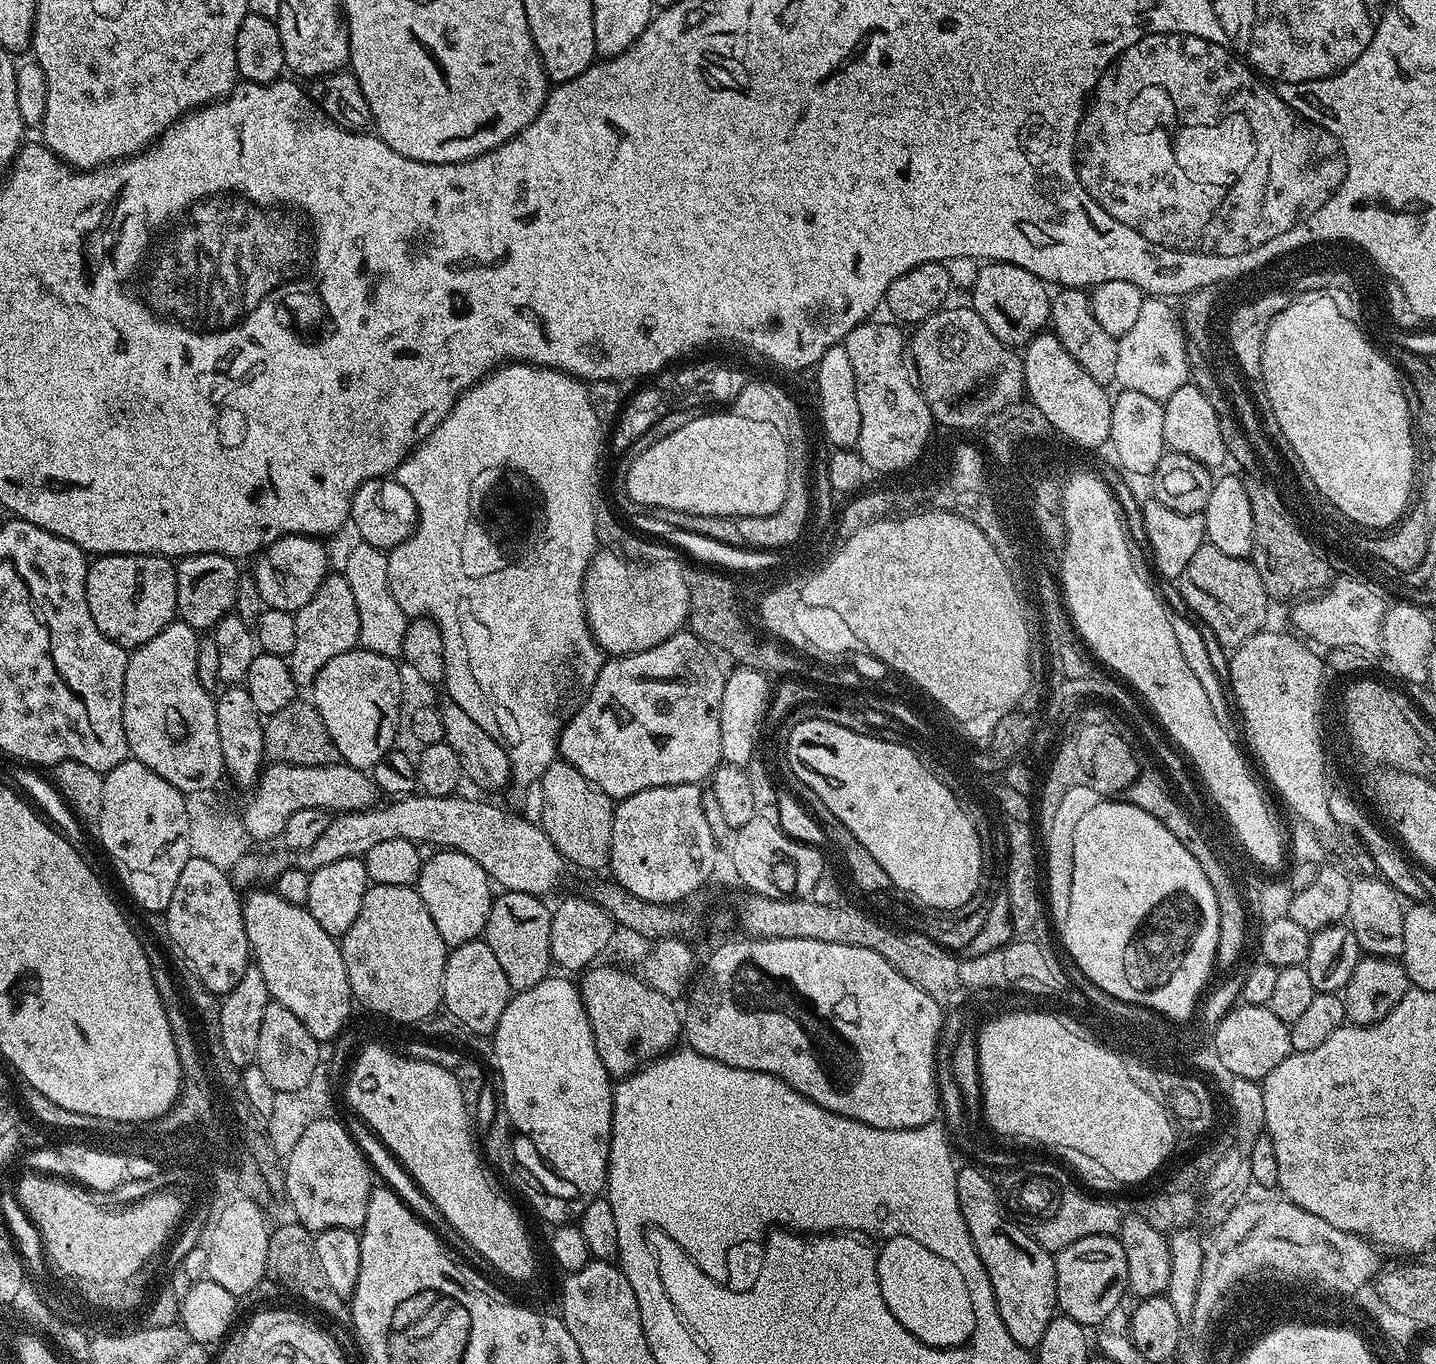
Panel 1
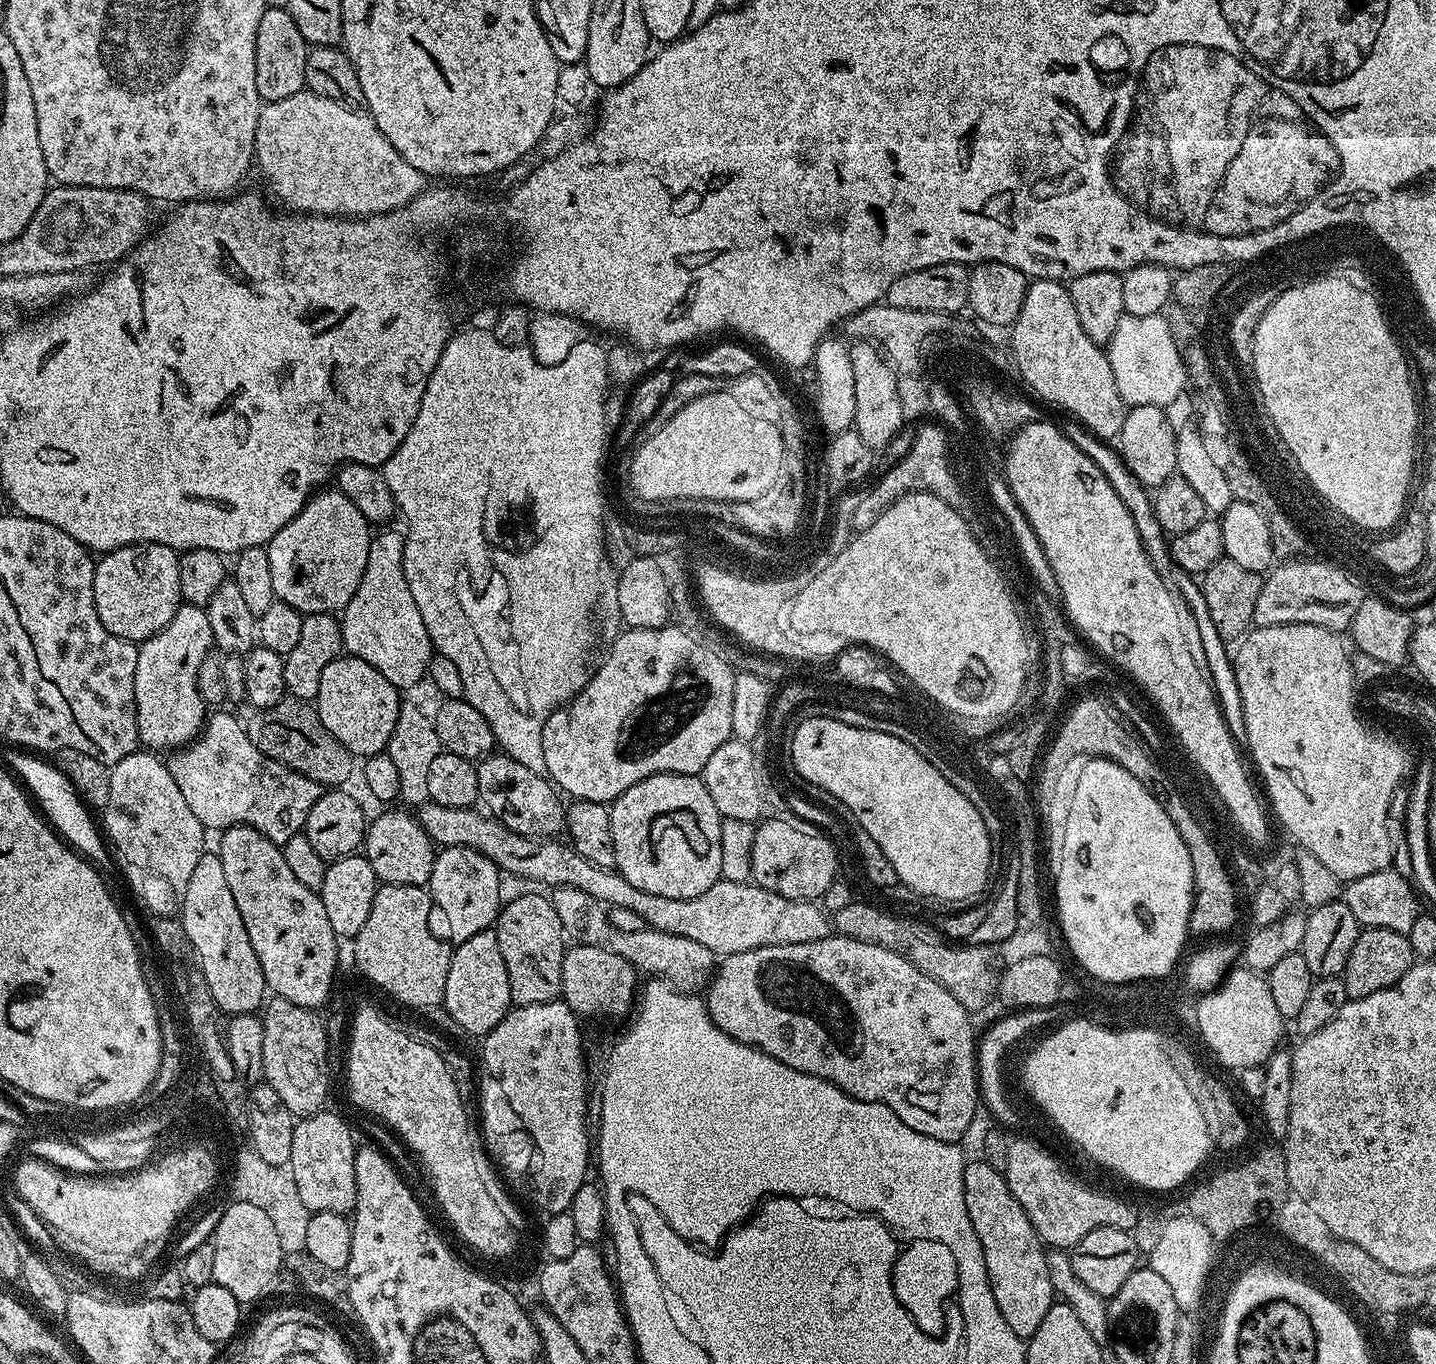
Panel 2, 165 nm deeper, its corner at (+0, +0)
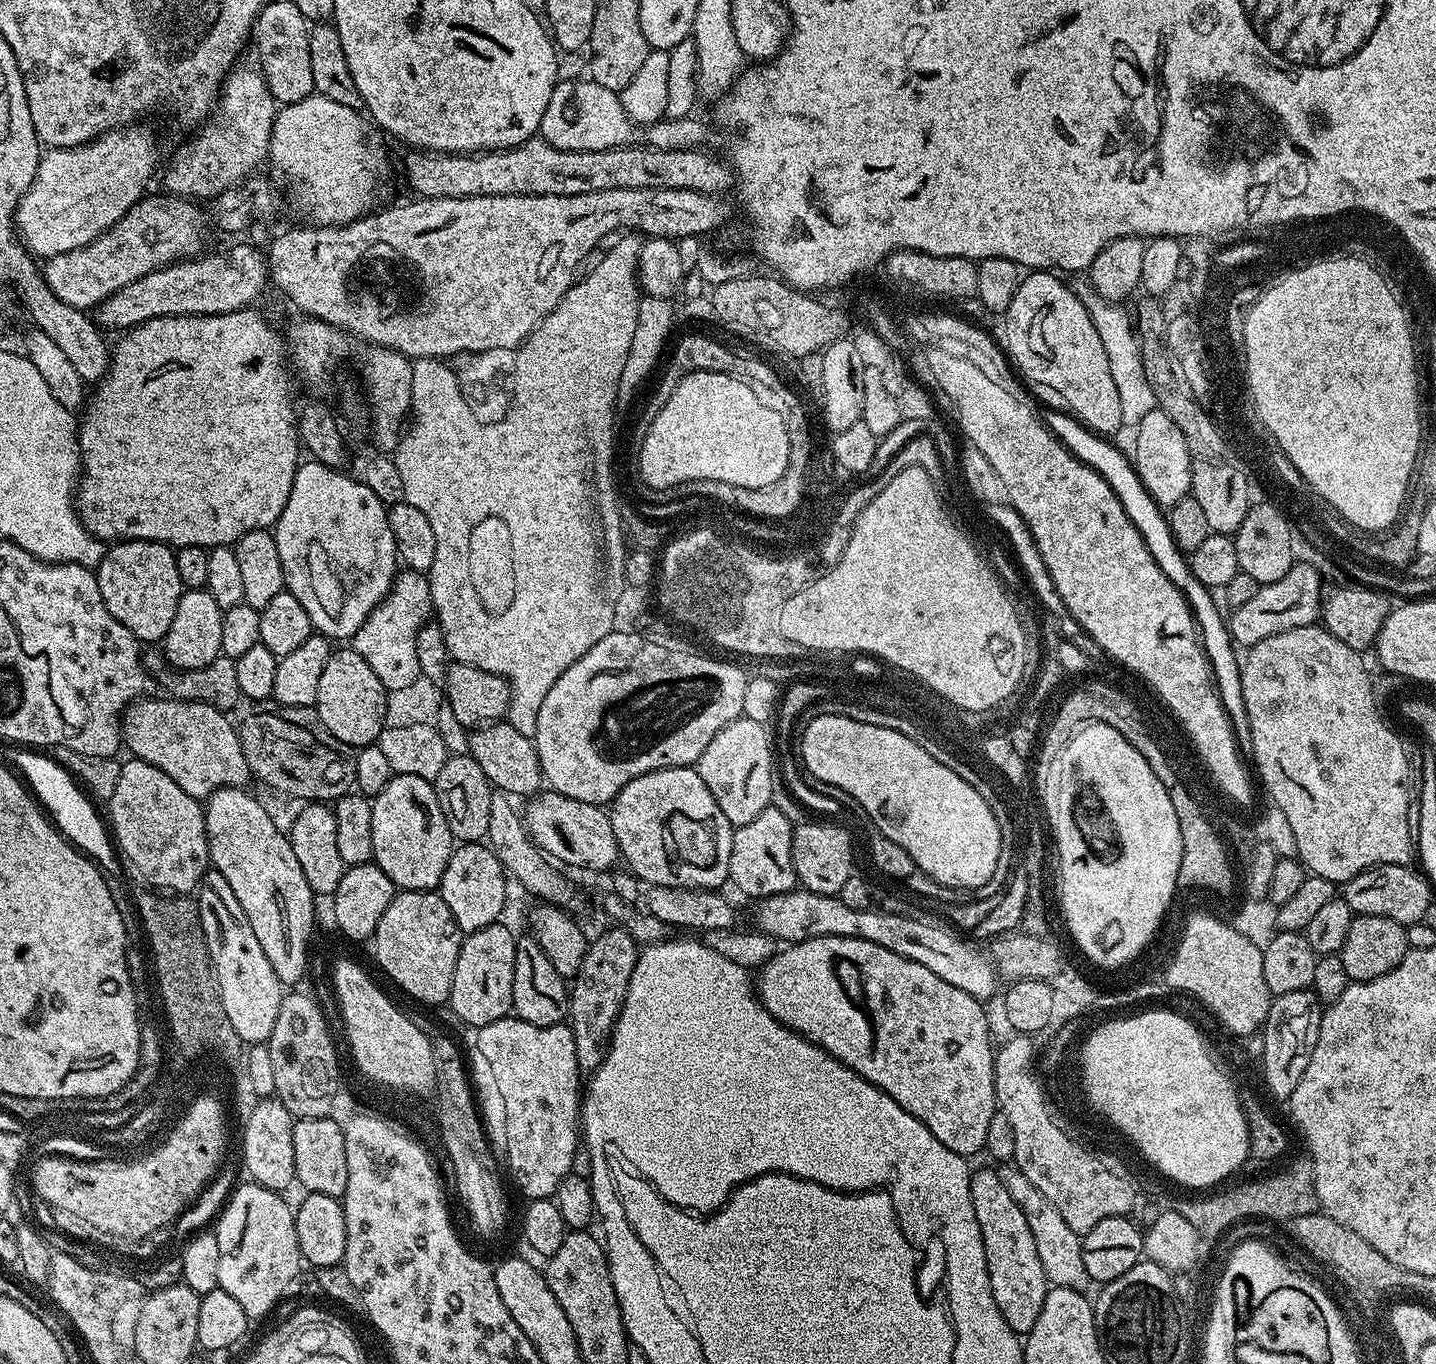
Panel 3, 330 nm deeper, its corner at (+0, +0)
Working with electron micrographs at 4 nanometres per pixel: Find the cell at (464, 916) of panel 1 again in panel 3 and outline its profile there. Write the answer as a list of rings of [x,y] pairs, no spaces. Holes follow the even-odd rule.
[[[464,842],[453,847],[438,891],[446,906],[450,906],[450,914],[454,914],[454,922],[458,922],[461,933],[467,934],[495,924],[503,917],[500,915],[508,900],[508,882],[503,865],[487,843]]]

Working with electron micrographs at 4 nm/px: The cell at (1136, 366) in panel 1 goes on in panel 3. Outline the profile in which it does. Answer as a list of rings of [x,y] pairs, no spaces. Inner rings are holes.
[[[1080,278],[1074,284],[1076,297],[1079,298],[1090,318],[1094,322],[1094,330],[1098,330],[1098,338],[1102,338],[1102,347],[1106,350],[1106,359],[1110,361],[1110,374],[1114,378],[1114,387],[1118,389],[1118,399],[1122,405],[1122,418],[1125,425],[1135,426],[1150,414],[1150,410],[1156,407],[1154,390],[1150,390],[1150,382],[1146,382],[1146,370],[1142,366],[1142,354],[1140,353],[1140,339],[1136,337],[1136,325],[1133,317],[1116,302],[1105,302],[1092,291],[1087,279]]]

